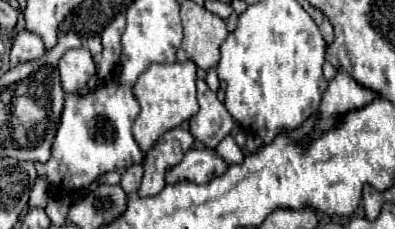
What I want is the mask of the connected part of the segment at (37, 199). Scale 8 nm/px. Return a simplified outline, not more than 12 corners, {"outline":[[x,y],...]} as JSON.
{"outline":[[37,179],[31,195],[29,209],[45,207],[49,201],[47,183]]}

